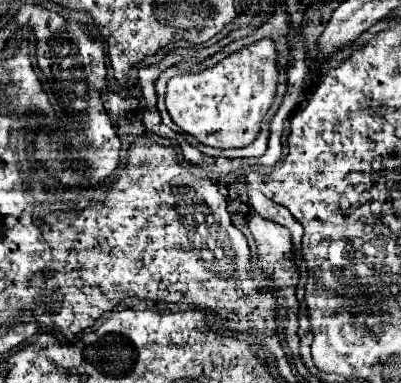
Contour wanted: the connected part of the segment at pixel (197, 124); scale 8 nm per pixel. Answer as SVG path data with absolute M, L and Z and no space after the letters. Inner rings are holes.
M263 38L229 54L211 68L173 76L167 82L165 106L171 120L201 144L217 148L241 148L259 136L263 120L275 100L277 78L277 42L275 38Z

